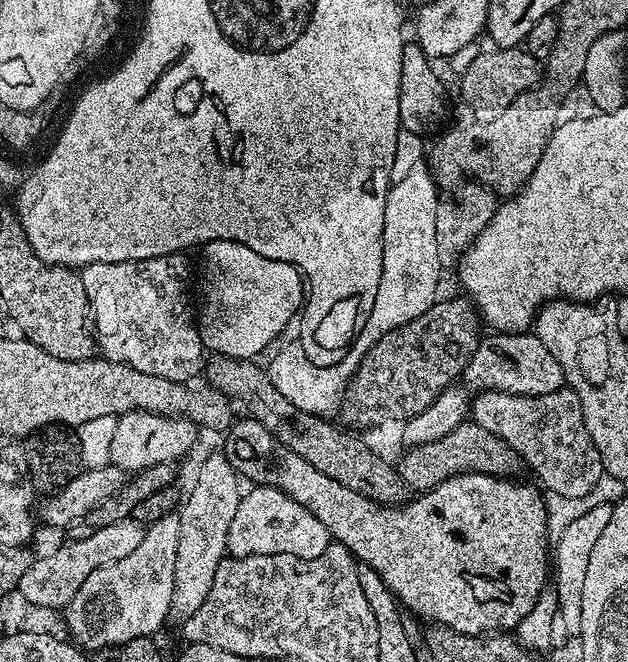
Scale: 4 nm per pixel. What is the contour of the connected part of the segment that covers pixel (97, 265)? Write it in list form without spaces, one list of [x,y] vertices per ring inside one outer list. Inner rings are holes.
[[[171,252],[158,258],[130,262],[94,262],[79,269],[96,347],[103,359],[134,366],[134,370],[142,370],[142,374],[154,374],[154,378],[166,378],[179,384],[195,381],[195,376],[203,373],[206,349],[200,340],[194,300],[188,297],[188,279],[192,272],[186,257],[184,252]]]

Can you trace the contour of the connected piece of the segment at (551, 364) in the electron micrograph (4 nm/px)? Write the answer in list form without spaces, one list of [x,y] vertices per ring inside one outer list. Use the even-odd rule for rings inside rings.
[[[531,331],[488,335],[481,339],[464,368],[463,383],[468,383],[472,390],[541,396],[554,394],[559,388],[565,387],[564,371],[562,366],[558,366],[558,358],[554,358],[554,354],[550,354],[550,350],[546,350],[546,346],[542,346],[542,342]]]

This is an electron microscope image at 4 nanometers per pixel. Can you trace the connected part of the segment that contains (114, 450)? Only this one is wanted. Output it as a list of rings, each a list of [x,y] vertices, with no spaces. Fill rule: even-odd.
[[[128,412],[117,419],[114,438],[110,441],[110,461],[126,474],[135,474],[159,464],[180,460],[196,444],[197,425],[183,416],[163,416],[153,412]]]

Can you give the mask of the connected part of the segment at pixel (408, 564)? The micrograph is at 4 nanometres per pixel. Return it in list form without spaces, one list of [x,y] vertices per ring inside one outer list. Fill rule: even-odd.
[[[251,418],[243,419],[244,420],[237,419],[232,427],[227,429],[225,436],[228,437],[225,438],[224,445],[222,445],[224,457],[232,463],[236,473],[243,477],[245,481],[252,480],[248,482],[251,482],[253,485],[282,490],[290,498],[294,498],[294,502],[306,506],[306,510],[310,510],[310,514],[314,514],[314,518],[318,518],[318,522],[322,522],[322,526],[326,526],[329,537],[331,537],[335,543],[346,546],[359,563],[370,566],[379,574],[382,578],[382,582],[386,582],[386,586],[392,591],[392,595],[396,597],[397,601],[399,601],[411,615],[424,622],[445,624],[446,627],[450,630],[454,630],[458,634],[482,636],[485,634],[504,634],[509,630],[515,630],[522,622],[522,618],[526,618],[526,614],[530,614],[530,610],[534,610],[538,598],[546,590],[547,584],[544,583],[546,583],[547,580],[549,583],[550,580],[548,511],[544,505],[545,493],[541,491],[535,483],[532,483],[533,485],[515,484],[517,481],[512,478],[467,472],[461,476],[450,478],[446,482],[434,486],[429,492],[412,498],[416,500],[410,501],[411,499],[409,499],[399,506],[379,504],[370,498],[366,498],[362,494],[358,494],[354,490],[350,490],[346,486],[342,486],[338,482],[334,482],[334,478],[322,474],[322,470],[314,470],[314,466],[310,466],[310,462],[306,462],[306,458],[298,458],[298,454],[294,454],[294,450],[282,446],[282,442],[278,442],[278,438],[274,438],[274,434],[270,434],[270,430],[266,430],[266,426],[262,426],[259,422]]]

